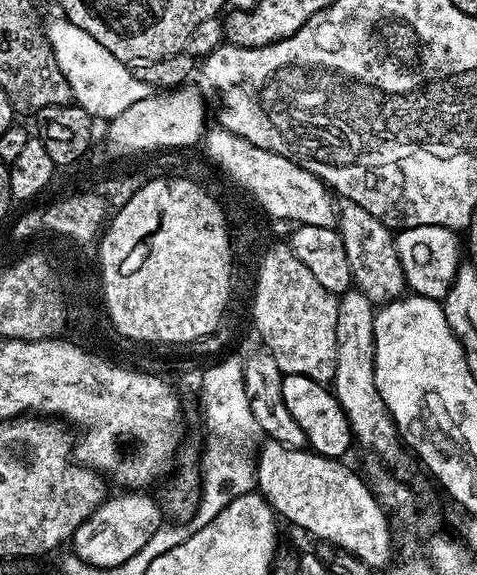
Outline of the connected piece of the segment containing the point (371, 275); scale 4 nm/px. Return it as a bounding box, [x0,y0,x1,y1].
[336,200,406,304]

